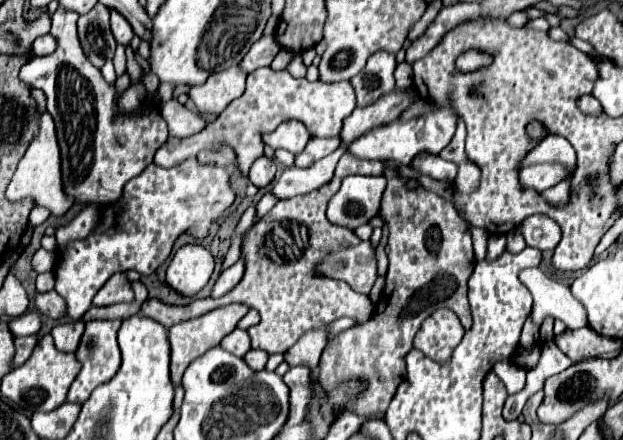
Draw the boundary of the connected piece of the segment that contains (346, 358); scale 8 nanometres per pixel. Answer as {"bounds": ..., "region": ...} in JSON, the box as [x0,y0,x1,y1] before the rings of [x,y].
{"bounds":[318,164,474,416],"region":[[[390,164],[384,172],[384,176],[388,178],[388,186],[384,190],[382,196],[382,218],[388,222],[390,226],[390,238],[388,238],[388,274],[386,274],[386,288],[376,304],[376,312],[374,316],[360,326],[348,328],[344,332],[340,332],[322,352],[320,358],[320,374],[318,380],[320,384],[332,392],[334,388],[338,388],[340,384],[350,382],[352,378],[362,378],[364,382],[364,390],[360,394],[356,394],[356,398],[352,398],[352,412],[358,416],[374,416],[374,414],[384,414],[386,408],[390,406],[400,382],[404,382],[404,374],[406,374],[406,362],[404,356],[412,350],[412,340],[416,336],[416,332],[420,330],[422,322],[438,308],[450,308],[456,312],[456,316],[460,318],[460,322],[464,324],[464,328],[468,330],[472,326],[472,314],[470,314],[470,304],[468,304],[468,296],[466,296],[466,284],[468,278],[474,270],[474,250],[472,250],[472,234],[468,230],[468,226],[458,218],[458,212],[454,210],[454,206],[440,198],[438,194],[418,186],[416,190],[406,190],[404,180],[398,178],[394,166]]]}

